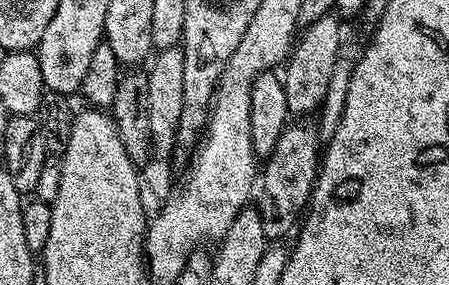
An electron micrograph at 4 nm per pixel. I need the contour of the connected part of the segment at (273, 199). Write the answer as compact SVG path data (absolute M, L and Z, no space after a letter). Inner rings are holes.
M308 123L289 124L282 131L274 151L270 151L262 165L264 190L261 193L259 190L258 208L262 231L266 231L268 240L272 243L279 242L283 233L291 234L297 228L302 214L308 208L308 202L312 200L312 188L316 186L316 174L320 171L322 160L322 142L317 126L304 124Z

